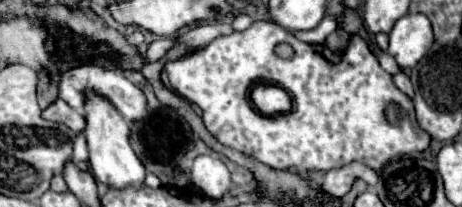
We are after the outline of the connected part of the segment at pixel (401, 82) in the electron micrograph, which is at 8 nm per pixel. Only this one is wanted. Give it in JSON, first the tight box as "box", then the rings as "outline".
{"box":[394,72,414,98],"outline":[[[398,72],[398,74],[394,76],[394,84],[396,84],[398,90],[402,90],[408,98],[414,96],[414,90],[412,90],[412,84],[410,84],[410,78],[408,78],[404,72]]]}

